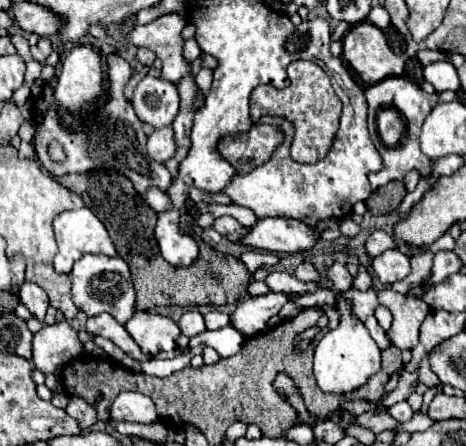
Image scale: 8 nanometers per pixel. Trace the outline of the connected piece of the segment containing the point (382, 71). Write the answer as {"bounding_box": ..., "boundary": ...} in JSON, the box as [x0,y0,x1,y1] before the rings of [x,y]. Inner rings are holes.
{"bounding_box":[342,21,408,83],"boundary":[[[368,21],[352,25],[346,31],[342,49],[346,61],[364,83],[378,83],[386,77],[402,75],[404,63],[408,61],[406,51],[396,55],[384,41],[384,33]]]}

